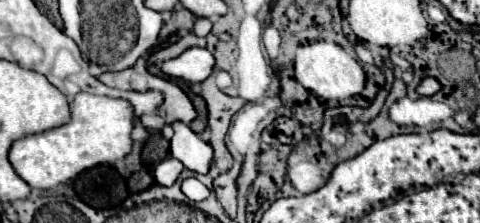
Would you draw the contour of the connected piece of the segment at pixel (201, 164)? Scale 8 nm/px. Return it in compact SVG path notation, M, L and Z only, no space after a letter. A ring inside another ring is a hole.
M174 122L172 128L174 136L170 140L170 156L180 160L188 170L206 174L212 164L212 146L182 122Z

